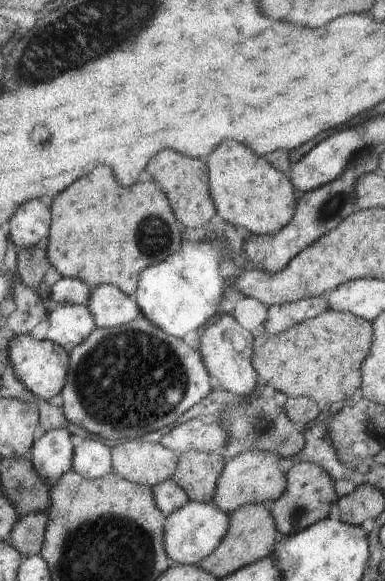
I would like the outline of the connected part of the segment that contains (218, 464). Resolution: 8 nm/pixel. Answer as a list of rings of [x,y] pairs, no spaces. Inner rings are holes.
[[[191,450],[181,453],[172,480],[189,494],[191,500],[212,502],[224,462],[220,455],[207,452]]]

